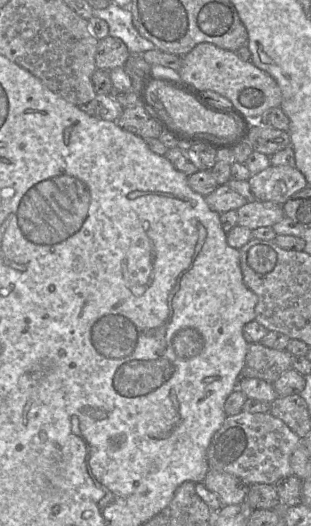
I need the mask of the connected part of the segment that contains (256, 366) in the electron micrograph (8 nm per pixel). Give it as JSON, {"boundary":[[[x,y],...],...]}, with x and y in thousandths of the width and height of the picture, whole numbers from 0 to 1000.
{"boundary":[[[833,650],[807,652],[775,717],[830,719],[875,730],[936,702],[939,679],[942,673],[923,665],[862,662]]]}

